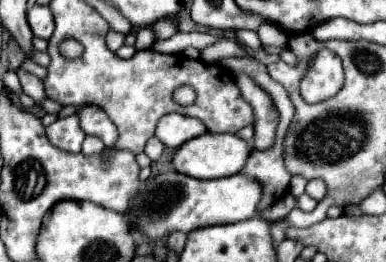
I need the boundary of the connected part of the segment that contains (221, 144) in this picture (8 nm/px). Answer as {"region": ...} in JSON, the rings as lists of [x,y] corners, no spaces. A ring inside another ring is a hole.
{"region":[[[205,133],[201,137],[193,137],[193,141],[185,141],[181,149],[175,149],[173,153],[173,169],[179,173],[185,173],[189,177],[201,177],[201,179],[219,179],[219,177],[229,177],[235,175],[243,169],[247,157],[249,157],[249,143],[239,139],[233,133]]]}

